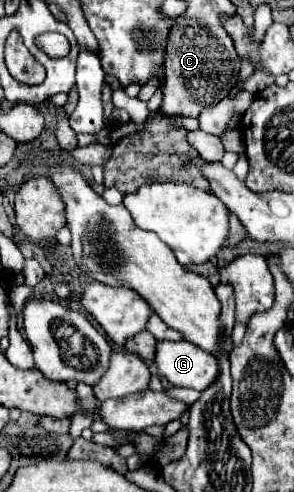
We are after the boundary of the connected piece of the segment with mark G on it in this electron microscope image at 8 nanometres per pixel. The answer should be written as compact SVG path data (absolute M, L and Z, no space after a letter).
M159 340L155 344L155 366L169 384L199 392L215 380L215 374L219 374L213 354L187 340Z

